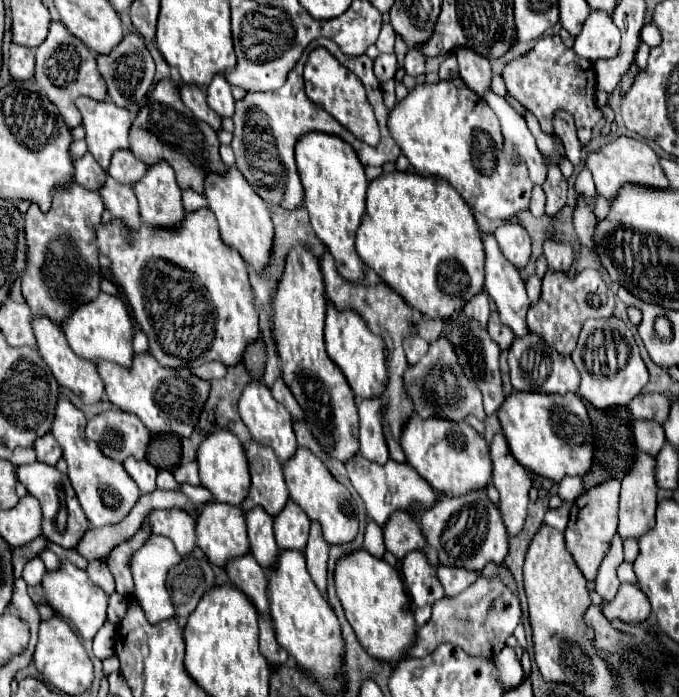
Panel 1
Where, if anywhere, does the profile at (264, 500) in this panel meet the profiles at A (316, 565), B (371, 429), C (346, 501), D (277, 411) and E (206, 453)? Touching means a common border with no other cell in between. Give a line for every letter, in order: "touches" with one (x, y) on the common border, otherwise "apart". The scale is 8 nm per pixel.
A: apart
B: apart
C: touches (285, 482)
D: touches (269, 450)
E: touches (249, 474)

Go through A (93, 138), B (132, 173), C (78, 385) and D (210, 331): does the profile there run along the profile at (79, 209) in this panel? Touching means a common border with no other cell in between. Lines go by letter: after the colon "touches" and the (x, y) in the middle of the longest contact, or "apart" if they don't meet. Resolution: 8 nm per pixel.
A: apart
B: apart
C: touches (48, 319)
D: touches (95, 240)

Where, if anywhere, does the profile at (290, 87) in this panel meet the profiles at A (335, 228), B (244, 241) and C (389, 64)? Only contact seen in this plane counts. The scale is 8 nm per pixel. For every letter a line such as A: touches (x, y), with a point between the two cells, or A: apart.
A: touches (324, 133)
B: touches (251, 187)
C: touches (376, 75)

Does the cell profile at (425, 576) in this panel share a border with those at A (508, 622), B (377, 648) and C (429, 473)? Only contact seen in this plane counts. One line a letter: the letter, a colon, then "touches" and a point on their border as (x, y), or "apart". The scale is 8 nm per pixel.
A: touches (438, 599)
B: touches (405, 586)
C: apart

